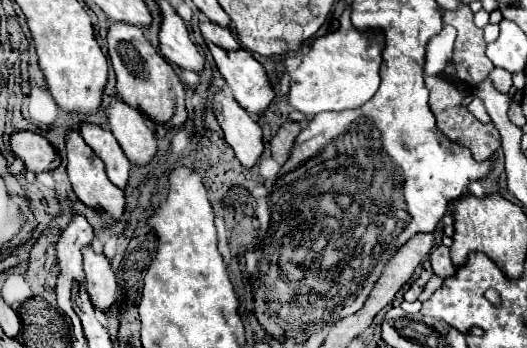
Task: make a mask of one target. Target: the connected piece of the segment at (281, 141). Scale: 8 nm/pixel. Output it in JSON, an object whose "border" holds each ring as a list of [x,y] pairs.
{"border":[[[289,121],[289,123],[281,125],[279,133],[273,137],[273,141],[271,141],[271,157],[279,165],[283,165],[289,159],[289,153],[293,149],[293,143],[295,143],[299,131],[301,131],[301,123]]]}

